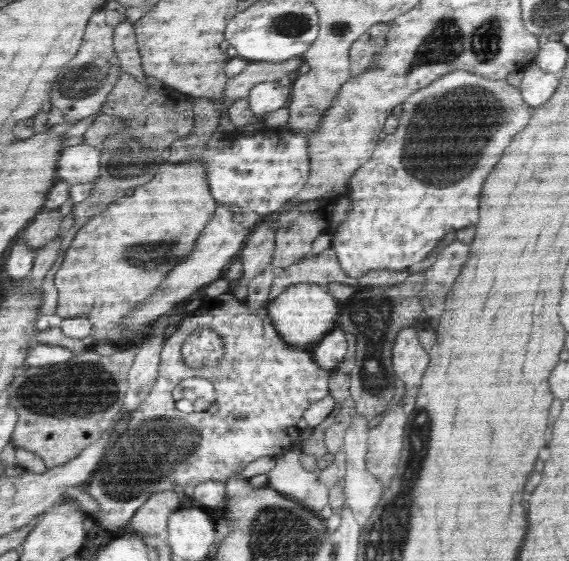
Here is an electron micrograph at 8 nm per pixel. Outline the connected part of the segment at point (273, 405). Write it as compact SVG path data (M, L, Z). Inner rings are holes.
M227 291L211 300L206 295L202 298L200 307L195 311L187 312L183 320L178 323L177 330L163 343L155 386L136 407L136 411L131 412L128 429L120 435L120 439L112 449L106 449L97 471L85 484L89 487L86 492L98 502L102 513L100 517L85 513L86 519L92 519L96 525L106 529L122 527L129 524L136 510L153 493L172 489L174 485L185 488L198 486L210 480L225 483L233 475L240 474L244 467L255 459L277 458L290 453L290 450L300 447L297 445L297 439L302 430L296 423L313 403L329 395L328 377L329 373L317 366L311 351L306 348L290 347L284 343L269 318L262 319L250 313L246 303L236 299L231 292ZM204 328L220 334L226 353L222 355L222 361L218 365L194 369L183 362L181 347L194 330ZM191 376L210 379L216 387L220 395L218 401L220 411L216 415L180 413L173 398L173 391L182 379ZM238 415L246 415L246 419L238 421L236 419Z

